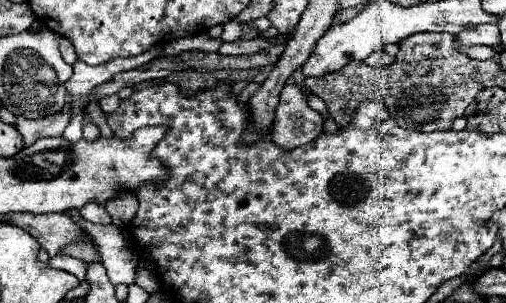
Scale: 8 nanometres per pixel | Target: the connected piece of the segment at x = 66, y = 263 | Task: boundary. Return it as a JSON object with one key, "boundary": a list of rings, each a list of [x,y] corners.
{"boundary":[[[41,247],[39,249],[39,259],[43,263],[47,263],[49,267],[61,267],[63,271],[67,273],[73,273],[79,281],[85,281],[85,271],[87,271],[87,263],[81,261],[81,259],[75,259],[75,257],[69,257],[69,255],[47,255],[47,251]]]}

